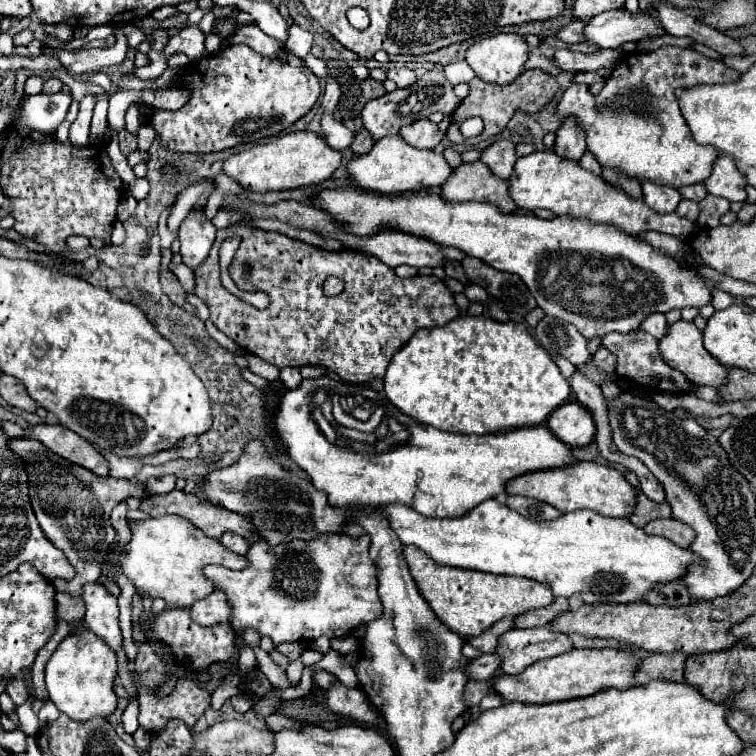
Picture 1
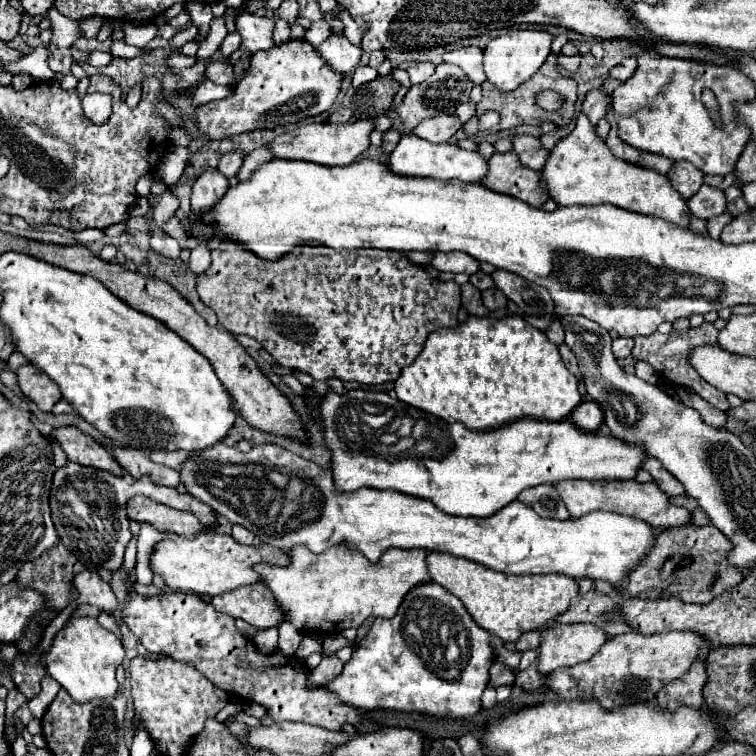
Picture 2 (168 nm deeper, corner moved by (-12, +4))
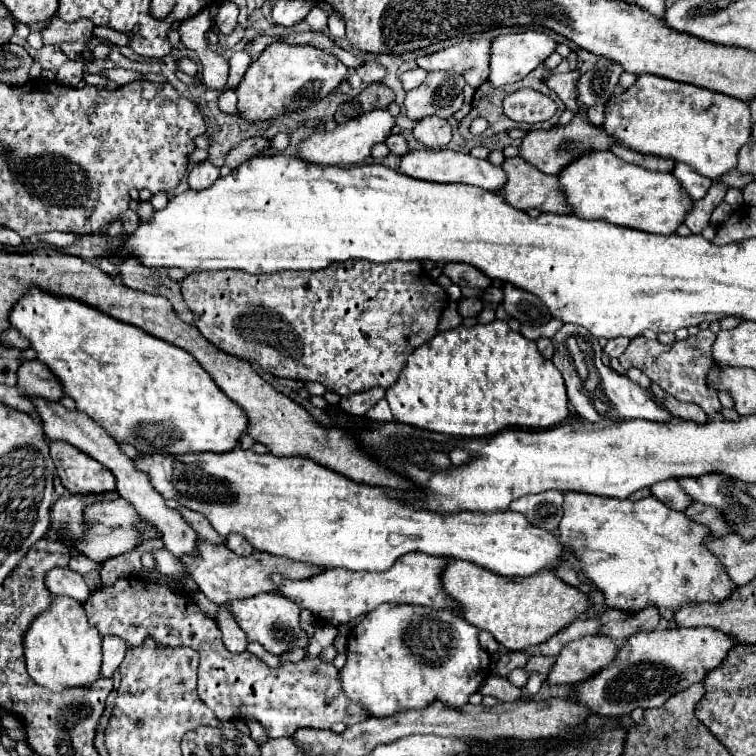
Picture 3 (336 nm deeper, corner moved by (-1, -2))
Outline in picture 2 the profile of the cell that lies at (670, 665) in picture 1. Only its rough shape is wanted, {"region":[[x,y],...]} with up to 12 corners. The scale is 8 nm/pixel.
{"region":[[702,661],[658,693],[664,709],[704,709]]}

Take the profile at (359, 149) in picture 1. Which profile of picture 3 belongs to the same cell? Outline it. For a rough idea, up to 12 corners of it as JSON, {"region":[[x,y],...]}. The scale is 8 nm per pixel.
{"region":[[389,135],[385,145],[393,155],[407,151],[407,141],[401,135]]}

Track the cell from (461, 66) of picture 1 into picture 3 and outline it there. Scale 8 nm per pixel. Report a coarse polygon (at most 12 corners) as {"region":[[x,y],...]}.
{"region":[[489,39],[417,57],[425,71],[453,71],[479,87],[489,75]]}

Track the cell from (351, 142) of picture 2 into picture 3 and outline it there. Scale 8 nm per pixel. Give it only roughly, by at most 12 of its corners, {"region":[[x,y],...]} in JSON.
{"region":[[387,109],[313,133],[295,157],[317,167],[357,165],[395,125]]}

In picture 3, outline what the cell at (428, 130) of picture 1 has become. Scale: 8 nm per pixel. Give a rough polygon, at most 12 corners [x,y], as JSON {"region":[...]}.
{"region":[[421,119],[413,135],[429,149],[451,141],[447,119]]}

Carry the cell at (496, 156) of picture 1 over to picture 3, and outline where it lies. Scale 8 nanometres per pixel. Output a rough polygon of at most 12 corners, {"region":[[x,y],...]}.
{"region":[[573,117],[567,127],[531,131],[519,157],[547,175],[589,149],[615,143]]}

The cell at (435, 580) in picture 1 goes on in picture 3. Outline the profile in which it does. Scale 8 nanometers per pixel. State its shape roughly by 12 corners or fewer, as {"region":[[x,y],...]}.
{"region":[[451,559],[441,587],[509,651],[589,607],[553,571],[501,579]]}

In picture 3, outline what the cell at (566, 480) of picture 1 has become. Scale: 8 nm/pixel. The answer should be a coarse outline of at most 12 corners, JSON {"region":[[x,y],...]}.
{"region":[[563,495],[559,539],[611,609],[717,603],[709,531],[653,495]]}

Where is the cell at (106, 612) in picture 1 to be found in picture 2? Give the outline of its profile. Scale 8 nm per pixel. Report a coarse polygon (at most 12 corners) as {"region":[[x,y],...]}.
{"region":[[84,569],[74,575],[78,603],[118,609],[108,583]]}

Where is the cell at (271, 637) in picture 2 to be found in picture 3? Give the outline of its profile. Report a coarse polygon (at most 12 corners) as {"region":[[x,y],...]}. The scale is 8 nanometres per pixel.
{"region":[[219,609],[217,625],[229,651],[241,653],[249,643],[233,617]]}

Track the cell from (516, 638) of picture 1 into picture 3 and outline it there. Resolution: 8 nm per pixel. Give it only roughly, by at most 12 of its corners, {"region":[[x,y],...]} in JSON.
{"region":[[607,635],[569,641],[547,681],[575,685],[613,661],[619,645]]}

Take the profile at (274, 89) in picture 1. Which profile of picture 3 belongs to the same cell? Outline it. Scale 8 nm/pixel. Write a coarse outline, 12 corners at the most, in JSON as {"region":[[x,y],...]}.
{"region":[[271,43],[237,87],[239,117],[313,107],[347,67],[313,45]]}

